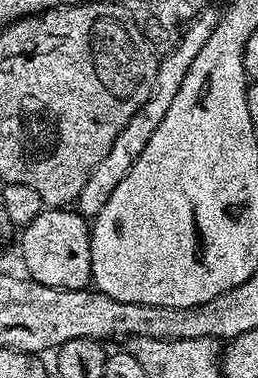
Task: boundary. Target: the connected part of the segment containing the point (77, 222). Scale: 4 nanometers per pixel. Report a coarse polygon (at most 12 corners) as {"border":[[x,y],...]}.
{"border":[[48,208],[19,236],[23,271],[42,286],[92,284],[92,233]]}

